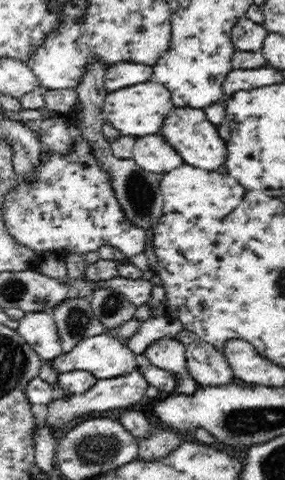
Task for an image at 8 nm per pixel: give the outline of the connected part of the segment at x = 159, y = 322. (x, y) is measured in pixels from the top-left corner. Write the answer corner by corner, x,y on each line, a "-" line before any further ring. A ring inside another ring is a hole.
172,315
157,316
150,320
145,320
138,332
126,343
131,351
137,356
143,354
153,341
167,338
173,339
175,335
184,330
183,324
179,319

